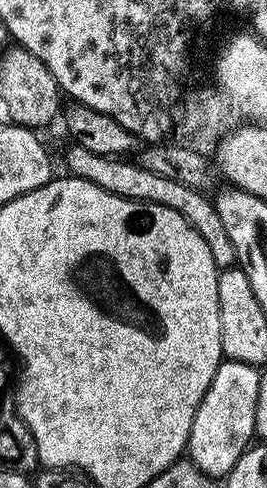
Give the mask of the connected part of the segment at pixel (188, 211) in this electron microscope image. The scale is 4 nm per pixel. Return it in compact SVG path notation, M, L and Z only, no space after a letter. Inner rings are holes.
M78 141L72 142L72 147L67 151L67 167L72 176L76 179L84 179L101 189L105 189L114 195L120 195L126 199L136 199L142 203L156 203L173 209L173 213L181 213L201 237L209 245L209 253L213 253L213 261L218 263L220 268L226 269L236 262L235 249L237 243L230 239L225 226L221 223L218 210L214 202L202 191L195 191L188 185L178 181L170 180L158 173L149 172L142 167L138 161L132 161L127 157L112 157L110 155L98 155L89 149L85 149Z

